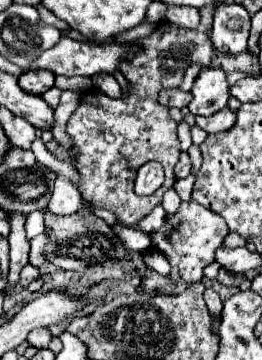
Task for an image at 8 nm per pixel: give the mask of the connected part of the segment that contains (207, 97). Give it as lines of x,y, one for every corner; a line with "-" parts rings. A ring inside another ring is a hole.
203,68
191,88
191,94
193,94
193,100
189,104
191,114
213,116
217,110
223,110
227,106
227,100
231,98
227,74
223,70

